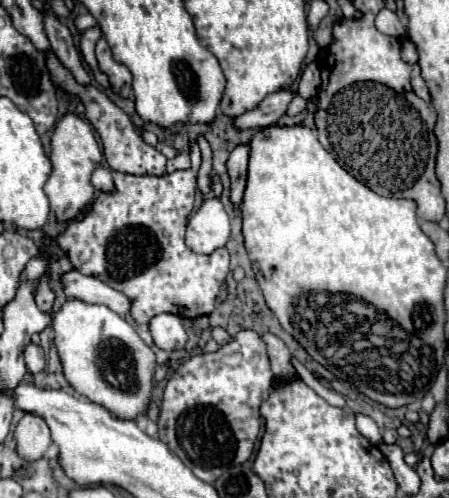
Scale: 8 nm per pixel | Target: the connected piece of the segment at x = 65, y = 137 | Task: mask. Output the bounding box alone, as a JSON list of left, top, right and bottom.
[46,113,102,221]

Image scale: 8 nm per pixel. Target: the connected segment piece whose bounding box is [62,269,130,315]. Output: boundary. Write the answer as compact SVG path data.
M72 269L62 275L62 285L64 285L64 293L68 299L82 299L86 303L102 303L110 307L112 311L116 311L118 315L128 315L128 309L130 309L128 297L108 287L96 277L88 277Z

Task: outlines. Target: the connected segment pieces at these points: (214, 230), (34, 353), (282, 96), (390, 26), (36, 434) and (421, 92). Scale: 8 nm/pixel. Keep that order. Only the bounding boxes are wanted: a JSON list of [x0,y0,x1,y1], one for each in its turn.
[[186,199,230,253],[24,343,46,373],[232,91,294,131],[376,9,406,37],[14,413,52,461],[412,65,430,103]]

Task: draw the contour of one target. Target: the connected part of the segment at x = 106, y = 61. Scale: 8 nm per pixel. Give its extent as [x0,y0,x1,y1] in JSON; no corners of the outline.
[96,39,132,97]

